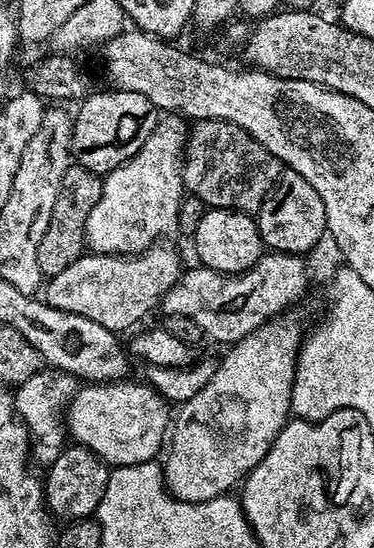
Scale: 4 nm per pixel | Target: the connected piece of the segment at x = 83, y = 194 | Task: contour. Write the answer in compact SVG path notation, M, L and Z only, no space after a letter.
M70 164L67 172L63 172L63 180L59 184L55 196L55 208L51 208L51 220L47 224L47 232L43 232L43 240L39 240L39 268L46 279L54 278L56 274L63 272L63 268L75 264L75 260L81 257L86 249L85 225L87 224L87 216L91 216L91 208L95 208L95 204L99 204L101 184L102 179L95 172L76 164Z

